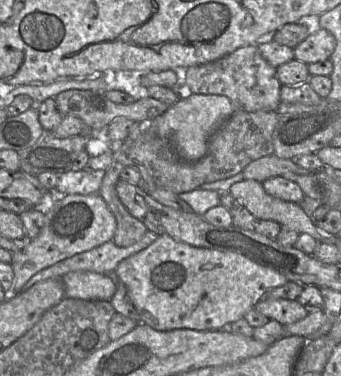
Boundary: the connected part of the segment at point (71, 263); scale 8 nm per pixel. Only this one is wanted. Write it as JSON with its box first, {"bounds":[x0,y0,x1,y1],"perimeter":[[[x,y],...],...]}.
{"bounds":[20,231,156,292],"perimeter":[[[147,231],[139,241],[128,247],[118,247],[110,241],[89,251],[76,254],[34,274],[20,292],[26,291],[37,282],[62,277],[76,271],[108,274],[114,282],[117,282],[113,274],[117,266],[126,258],[146,249],[156,237]]]}

